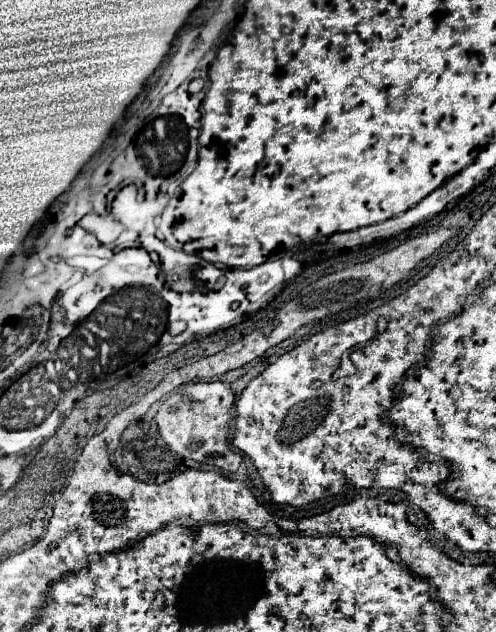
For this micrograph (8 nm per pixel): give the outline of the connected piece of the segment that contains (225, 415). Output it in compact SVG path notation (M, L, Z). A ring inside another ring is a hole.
M194 382L194 384L182 386L180 390L176 390L170 398L162 402L156 414L156 424L168 448L176 452L178 456L192 458L202 464L212 464L226 472L236 472L242 462L242 456L230 450L228 446L232 406L234 406L234 394L230 384Z

